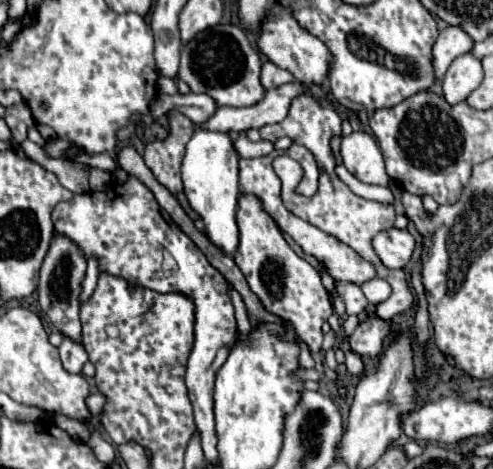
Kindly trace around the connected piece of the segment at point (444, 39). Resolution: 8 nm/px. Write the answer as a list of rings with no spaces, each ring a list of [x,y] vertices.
[[[448,26],[440,32],[432,50],[432,70],[436,80],[442,80],[454,58],[472,50],[472,38],[456,26]]]

